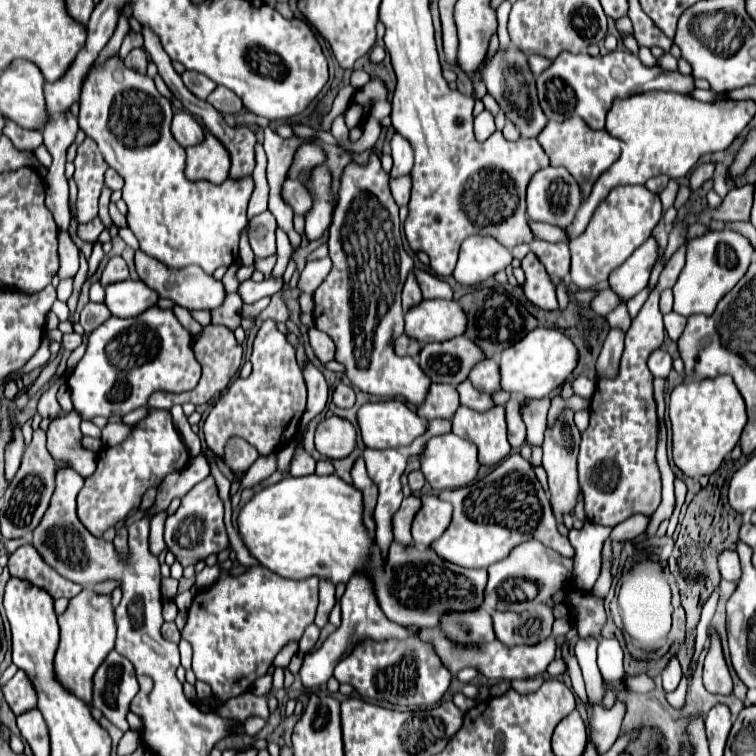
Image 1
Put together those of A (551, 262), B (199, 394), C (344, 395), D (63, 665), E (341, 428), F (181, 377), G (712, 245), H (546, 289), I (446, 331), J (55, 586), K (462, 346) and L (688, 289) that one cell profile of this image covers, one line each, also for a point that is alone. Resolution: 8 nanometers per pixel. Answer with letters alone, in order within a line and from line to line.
A
B
C
D
E
F
G L
H
I
J
K

